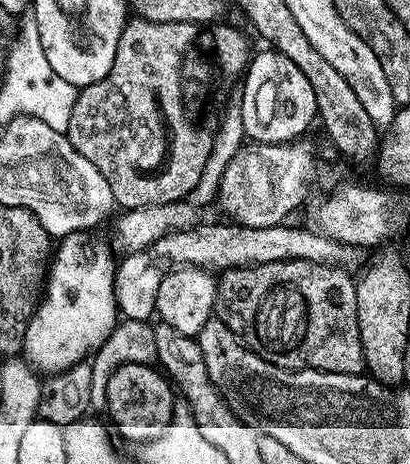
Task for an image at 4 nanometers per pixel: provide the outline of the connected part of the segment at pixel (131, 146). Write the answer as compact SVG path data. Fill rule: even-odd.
M129 17L122 28L110 72L79 91L67 136L72 147L106 176L117 207L137 210L179 202L187 199L198 180L202 180L222 115L229 105L232 85L241 81L250 61L247 36L232 26L220 25L201 28L195 22L151 22Z

